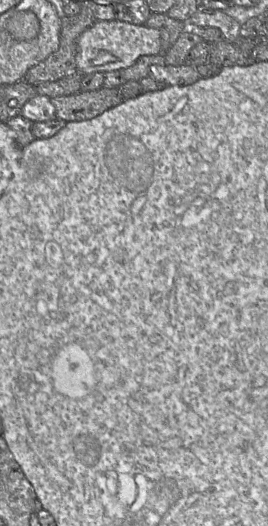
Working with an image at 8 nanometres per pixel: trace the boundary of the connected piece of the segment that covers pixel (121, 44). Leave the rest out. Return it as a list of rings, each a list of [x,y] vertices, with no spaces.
[[[120,20],[95,21],[77,40],[76,69],[82,74],[122,70],[134,64],[139,57],[162,53],[157,29]]]

